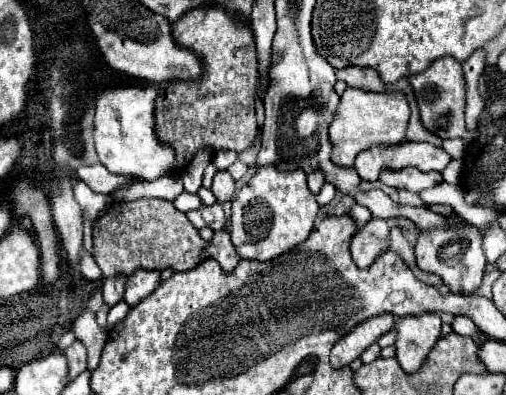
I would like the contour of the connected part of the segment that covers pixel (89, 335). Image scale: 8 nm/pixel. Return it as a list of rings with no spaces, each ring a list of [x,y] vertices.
[[[91,311],[81,313],[81,315],[73,321],[73,327],[71,327],[71,329],[75,331],[75,339],[79,339],[81,343],[85,343],[85,347],[87,347],[87,351],[89,351],[87,369],[93,371],[93,369],[99,365],[103,347],[105,347],[105,343],[107,343],[107,331],[97,325],[95,313],[91,313]]]

